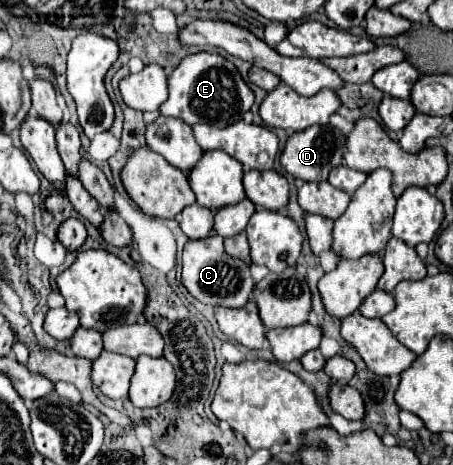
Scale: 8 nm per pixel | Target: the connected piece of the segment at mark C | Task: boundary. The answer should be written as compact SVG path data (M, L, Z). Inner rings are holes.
M210 235L206 239L188 241L182 253L182 285L190 291L190 295L208 305L222 307L244 307L254 289L254 281L250 277L250 265L240 259L226 255L222 247L222 237Z

